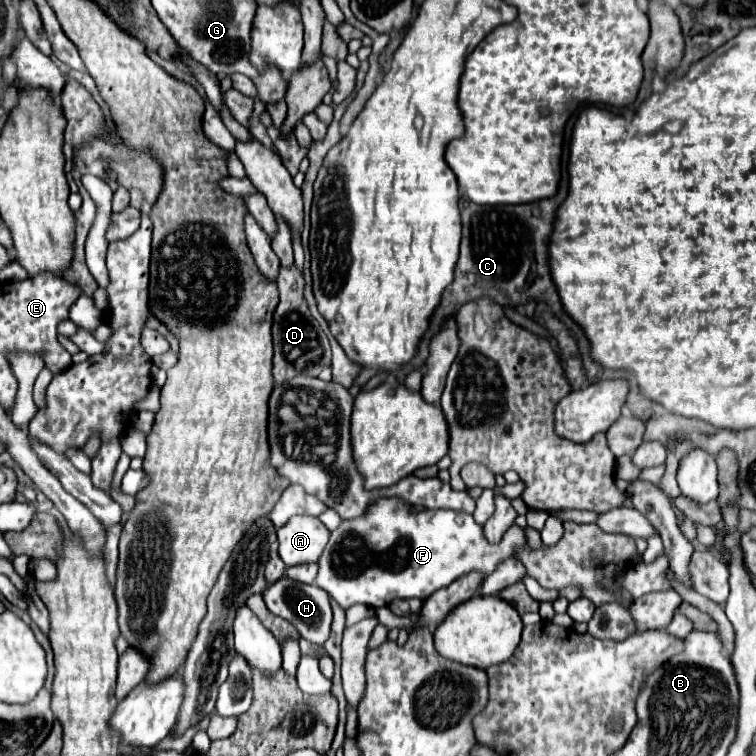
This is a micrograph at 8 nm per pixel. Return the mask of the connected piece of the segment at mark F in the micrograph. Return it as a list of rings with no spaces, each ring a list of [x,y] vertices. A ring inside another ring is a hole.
[[[378,498],[378,500],[374,500],[374,502],[368,506],[368,510],[366,510],[360,518],[342,520],[342,524],[330,534],[330,540],[328,540],[328,544],[326,544],[326,548],[324,548],[322,556],[320,556],[320,560],[318,560],[318,574],[316,574],[316,580],[314,580],[316,586],[320,586],[322,590],[326,590],[344,610],[348,610],[352,604],[366,604],[366,606],[372,606],[372,608],[380,608],[380,606],[388,606],[388,604],[390,604],[392,600],[396,600],[396,598],[420,598],[420,600],[426,600],[430,594],[434,594],[436,590],[440,590],[440,588],[444,588],[444,586],[448,586],[448,584],[452,584],[456,578],[460,578],[462,574],[466,574],[466,572],[470,572],[470,570],[478,570],[478,572],[484,572],[484,574],[494,572],[494,568],[496,568],[500,562],[512,558],[512,556],[516,554],[516,550],[520,550],[522,546],[526,546],[526,534],[524,534],[524,528],[520,528],[520,526],[510,526],[510,528],[506,530],[504,538],[502,538],[498,544],[490,544],[490,542],[484,538],[484,534],[482,534],[482,526],[476,524],[474,518],[472,518],[470,514],[466,514],[466,512],[454,512],[454,510],[424,510],[424,512],[412,512],[412,510],[414,510],[412,504],[408,504],[408,502],[402,500],[402,498]]]

